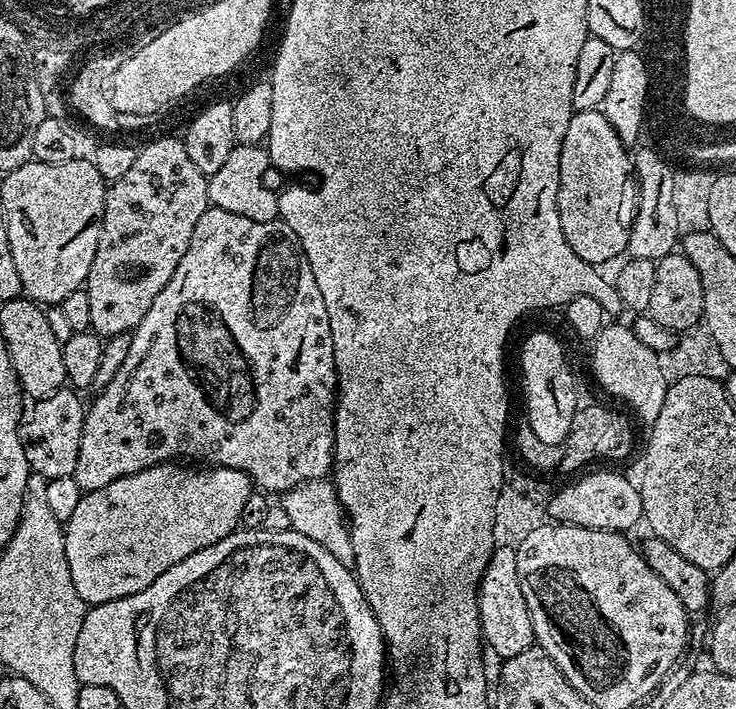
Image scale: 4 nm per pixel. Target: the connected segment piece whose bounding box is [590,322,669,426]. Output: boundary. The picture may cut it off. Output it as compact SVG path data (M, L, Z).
M624 322L605 323L604 329L596 339L591 341L592 372L596 380L612 396L617 396L624 404L629 404L636 411L645 425L652 425L658 418L658 410L662 410L662 402L666 402L669 382L662 378L659 358L649 346L644 346L635 336L633 329Z

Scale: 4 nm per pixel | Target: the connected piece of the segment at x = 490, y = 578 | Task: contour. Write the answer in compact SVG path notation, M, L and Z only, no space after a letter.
M510 543L493 547L490 562L480 579L478 593L480 611L480 634L483 643L502 658L522 654L522 650L533 647L536 635L530 622L530 610L526 598L522 598L522 582L518 582L518 558Z

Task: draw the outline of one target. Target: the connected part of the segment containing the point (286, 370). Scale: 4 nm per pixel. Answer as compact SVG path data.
M209 206L202 218L198 218L198 226L194 226L190 246L186 246L186 254L182 254L178 270L174 270L162 294L154 298L154 306L146 310L146 318L142 318L131 337L130 354L126 354L126 362L122 362L118 374L114 374L114 382L110 382L106 390L95 393L96 401L89 403L84 413L82 446L78 446L78 466L75 474L81 493L102 490L102 486L118 478L126 478L155 464L169 462L195 462L200 466L240 470L265 494L286 493L311 480L325 479L333 471L332 451L338 399L334 338L330 334L330 318L326 314L326 302L322 302L322 290L318 290L318 282L314 282L314 270L310 270L310 262L290 226L286 226L279 219L254 222L250 218L242 218L242 214L230 214L230 210Z

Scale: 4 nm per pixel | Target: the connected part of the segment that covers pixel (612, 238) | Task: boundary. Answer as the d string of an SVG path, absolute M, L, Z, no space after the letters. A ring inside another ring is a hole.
M573 111L570 126L566 126L566 138L562 138L560 159L560 185L558 186L558 214L562 222L562 234L570 242L570 250L587 264L601 266L615 256L623 257L628 250L630 230L636 217L636 174L632 156L618 138L614 126L606 122L603 111Z

